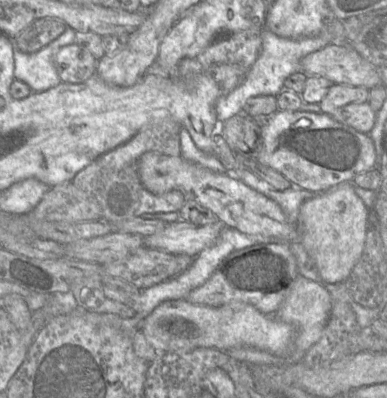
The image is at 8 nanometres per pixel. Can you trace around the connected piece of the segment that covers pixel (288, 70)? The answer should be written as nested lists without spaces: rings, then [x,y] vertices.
[[[332,20],[314,37],[298,40],[279,37],[266,27],[261,33],[262,47],[255,63],[248,69],[244,80],[235,89],[221,96],[215,104],[217,120],[224,122],[236,114],[242,113],[248,99],[262,95],[278,96],[284,89],[284,81],[293,73],[302,71],[301,59],[311,52],[318,51],[330,43],[342,38],[341,20]]]

